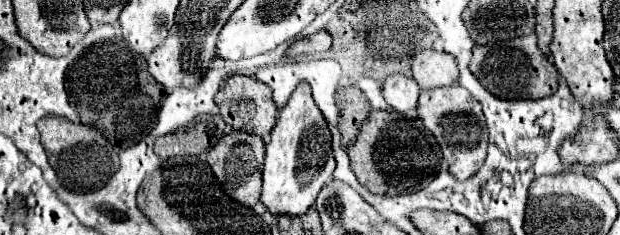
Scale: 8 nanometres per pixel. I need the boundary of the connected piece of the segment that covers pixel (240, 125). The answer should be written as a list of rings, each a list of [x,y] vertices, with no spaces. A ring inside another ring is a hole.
[[[233,76],[229,78],[221,90],[215,96],[215,104],[219,106],[221,118],[233,128],[233,130],[243,130],[247,134],[257,134],[261,138],[267,138],[269,132],[273,130],[275,118],[277,118],[277,108],[271,100],[271,88],[257,78],[247,78],[247,76]]]

